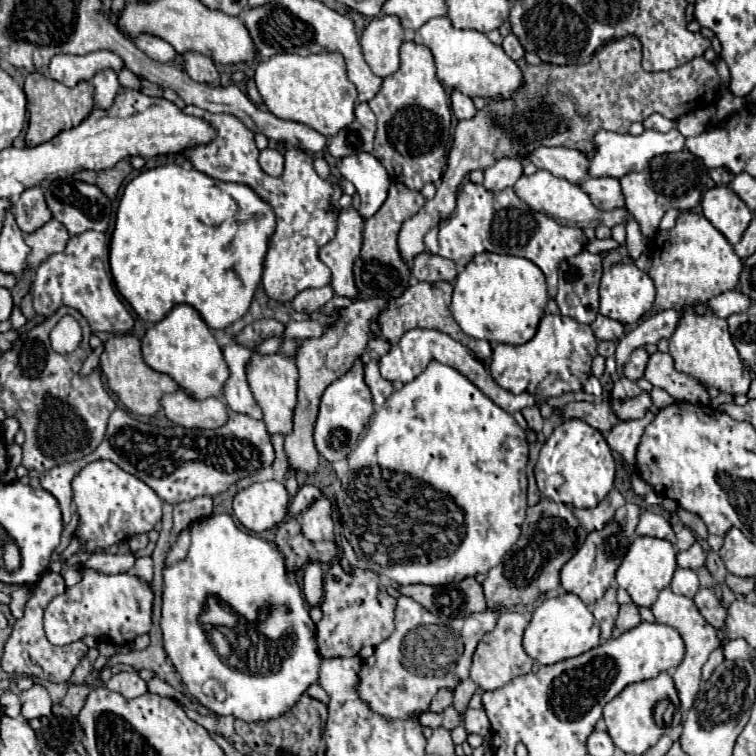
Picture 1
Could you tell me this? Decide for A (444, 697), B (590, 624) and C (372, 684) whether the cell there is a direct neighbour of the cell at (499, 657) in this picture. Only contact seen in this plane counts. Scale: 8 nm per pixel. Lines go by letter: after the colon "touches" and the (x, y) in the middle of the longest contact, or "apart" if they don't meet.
A: apart
B: touches (522, 641)
C: touches (479, 641)

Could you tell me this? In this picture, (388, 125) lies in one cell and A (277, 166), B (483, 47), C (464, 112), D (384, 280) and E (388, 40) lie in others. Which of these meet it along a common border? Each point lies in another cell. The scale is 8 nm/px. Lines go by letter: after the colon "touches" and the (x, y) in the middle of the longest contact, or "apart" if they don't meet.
A: apart
B: touches (433, 60)
C: touches (450, 104)
D: touches (405, 186)
E: touches (400, 60)

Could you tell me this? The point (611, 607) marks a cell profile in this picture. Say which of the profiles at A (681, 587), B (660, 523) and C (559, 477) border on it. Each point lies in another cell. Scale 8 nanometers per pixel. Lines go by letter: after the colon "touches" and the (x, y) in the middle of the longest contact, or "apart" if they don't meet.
A: apart
B: apart
C: apart

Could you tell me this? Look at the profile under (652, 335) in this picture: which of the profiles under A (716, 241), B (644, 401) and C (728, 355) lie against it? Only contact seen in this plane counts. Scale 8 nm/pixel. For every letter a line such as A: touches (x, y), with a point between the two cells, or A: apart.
A: touches (669, 308)
B: apart
C: touches (677, 325)

